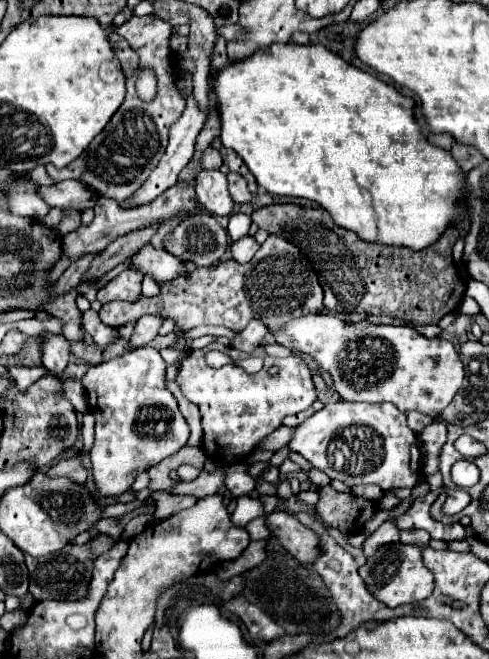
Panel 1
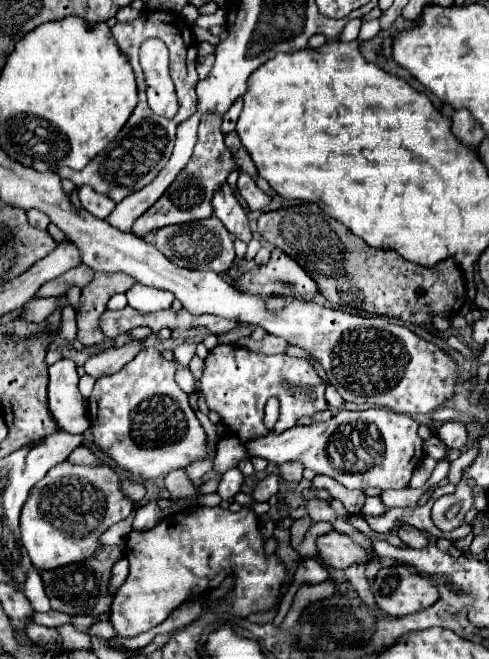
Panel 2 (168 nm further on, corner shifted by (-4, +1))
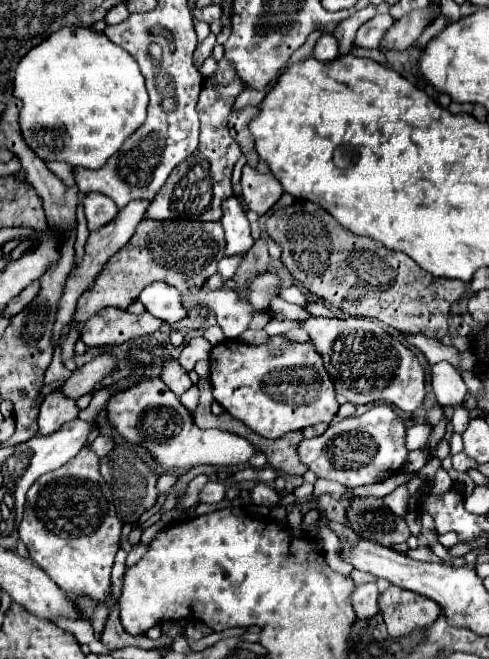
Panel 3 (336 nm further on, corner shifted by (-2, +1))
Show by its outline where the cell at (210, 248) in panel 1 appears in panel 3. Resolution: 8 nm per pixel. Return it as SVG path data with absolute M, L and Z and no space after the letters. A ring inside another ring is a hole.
M142 220L130 242L106 262L94 286L80 296L72 322L78 328L78 332L82 332L82 326L90 316L94 316L106 306L126 310L126 306L138 298L144 286L158 280L178 288L180 292L186 290L186 286L202 286L216 272L218 262L224 258L224 250L226 238L220 222Z

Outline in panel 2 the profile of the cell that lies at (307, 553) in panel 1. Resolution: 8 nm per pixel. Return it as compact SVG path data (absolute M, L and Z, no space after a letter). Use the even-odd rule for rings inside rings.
M336 530L318 538L318 550L320 550L320 560L336 570L346 570L356 562L368 564L370 560L380 560L372 550L370 552L364 550L348 534L340 534Z

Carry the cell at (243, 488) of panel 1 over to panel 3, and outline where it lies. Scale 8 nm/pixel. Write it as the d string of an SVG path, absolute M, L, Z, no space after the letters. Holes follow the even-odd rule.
M208 482L200 492L200 502L208 502L208 504L222 502L224 494L226 494L226 488L220 482Z

